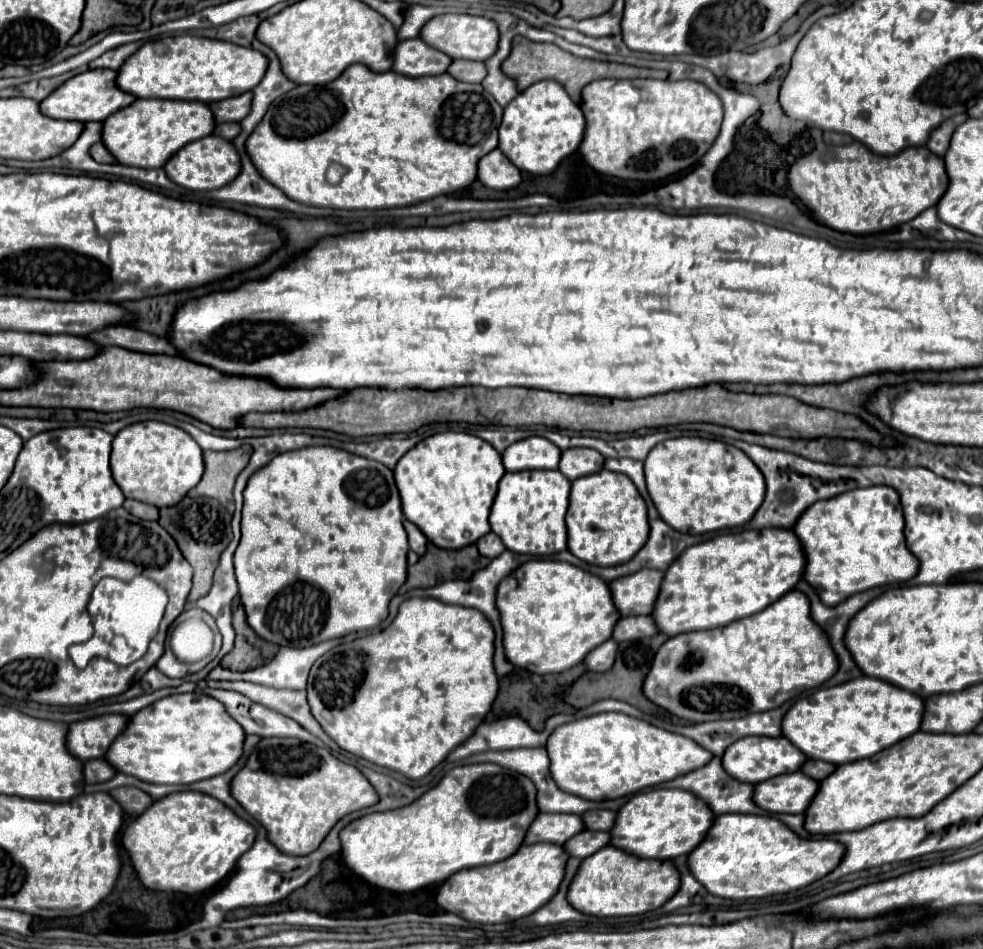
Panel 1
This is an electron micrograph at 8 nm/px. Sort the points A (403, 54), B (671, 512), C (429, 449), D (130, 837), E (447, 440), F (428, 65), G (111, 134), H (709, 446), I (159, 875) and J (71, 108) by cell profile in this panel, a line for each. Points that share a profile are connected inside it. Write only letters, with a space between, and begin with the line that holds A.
A F
B H
C E
D I
G
J

